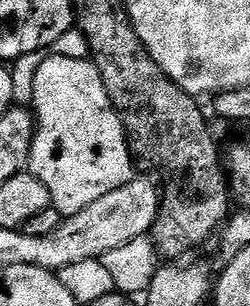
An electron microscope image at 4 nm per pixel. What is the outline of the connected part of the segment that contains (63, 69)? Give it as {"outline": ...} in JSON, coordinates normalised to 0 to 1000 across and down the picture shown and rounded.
{"outline":[[[180,186],[128,252],[144,438],[108,562],[184,598],[208,680],[240,693],[244,712],[292,709],[408,637],[440,637],[440,624],[472,624],[472,611],[528,592],[528,497],[512,490],[488,389],[424,310],[380,209],[364,196]]]}

